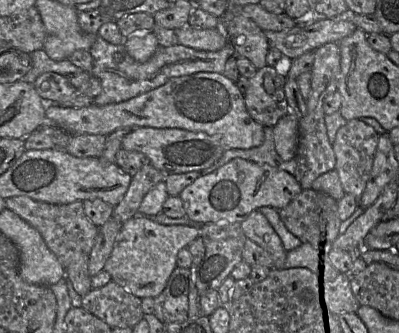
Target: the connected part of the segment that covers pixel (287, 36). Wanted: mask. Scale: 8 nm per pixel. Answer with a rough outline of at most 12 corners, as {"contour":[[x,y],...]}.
{"contour":[[324,18],[305,27],[265,31],[267,65],[282,54],[291,60],[357,27],[347,19]]}

